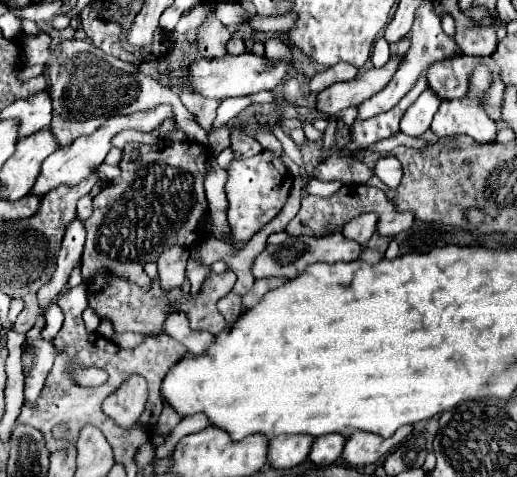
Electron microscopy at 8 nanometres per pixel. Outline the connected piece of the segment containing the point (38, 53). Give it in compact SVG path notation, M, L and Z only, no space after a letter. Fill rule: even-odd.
M39 31L37 35L27 35L27 33L21 35L23 41L21 61L23 65L41 63L51 67L51 87L49 87L49 93L53 97L51 131L55 133L59 145L69 145L73 139L93 133L113 113L127 115L127 113L151 109L159 103L173 105L177 127L185 132L190 142L208 145L206 131L199 126L182 104L179 93L169 91L169 83L143 75L135 65L105 55L89 41L65 41L55 51L49 51L45 41L39 35L45 37L43 31Z

